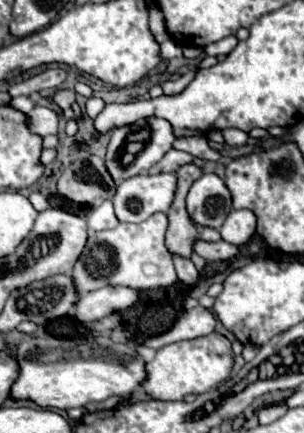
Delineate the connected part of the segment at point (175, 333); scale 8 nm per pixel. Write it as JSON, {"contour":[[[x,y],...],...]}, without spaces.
{"contour":[[[196,307],[196,309],[186,311],[166,335],[152,337],[152,339],[146,341],[146,345],[150,343],[150,347],[158,349],[162,345],[176,343],[176,341],[206,337],[206,335],[210,335],[214,331],[214,325],[216,325],[216,317],[212,315],[212,311],[208,311],[204,307]]]}

